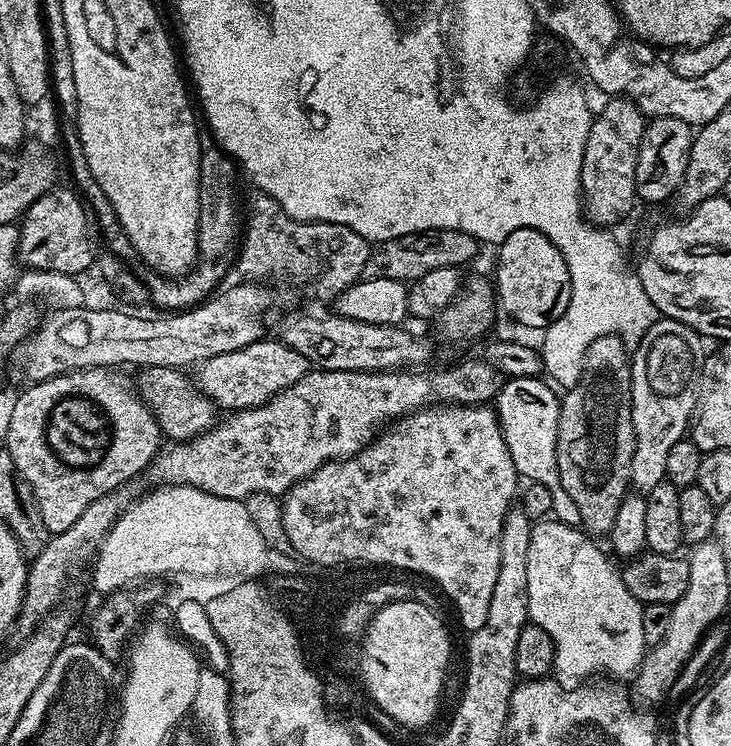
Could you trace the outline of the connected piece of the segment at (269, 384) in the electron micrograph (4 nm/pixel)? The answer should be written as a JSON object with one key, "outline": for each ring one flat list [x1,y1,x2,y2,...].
{"outline":[[258,339,250,346,234,350,230,354,218,354,195,369,196,387,212,399,217,409,239,410,262,406,278,393,294,386,294,382,298,382,309,372,309,362,302,358,302,354,298,354,298,350,286,346,283,339,268,339]]}

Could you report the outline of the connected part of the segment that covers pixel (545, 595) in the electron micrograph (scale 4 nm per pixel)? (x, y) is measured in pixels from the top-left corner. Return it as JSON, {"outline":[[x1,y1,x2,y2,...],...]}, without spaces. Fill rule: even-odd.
{"outline":[[555,518,535,521,530,534,530,559,526,561,528,618,550,634,554,642,552,667,555,675,564,682,584,682,595,672,605,672,608,678,631,677,639,669,646,651,642,634,644,605,626,590,621,569,615,568,608,561,609,553,604,553,595,543,599,544,589,533,571,528]]}

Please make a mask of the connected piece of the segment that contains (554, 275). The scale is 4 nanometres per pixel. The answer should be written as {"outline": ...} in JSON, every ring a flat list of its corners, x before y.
{"outline":[[519,228,498,246,494,287,499,307,513,316,524,328,549,328,562,310,572,301,570,270,566,270,566,258,558,250,556,241,546,232,533,228]]}

